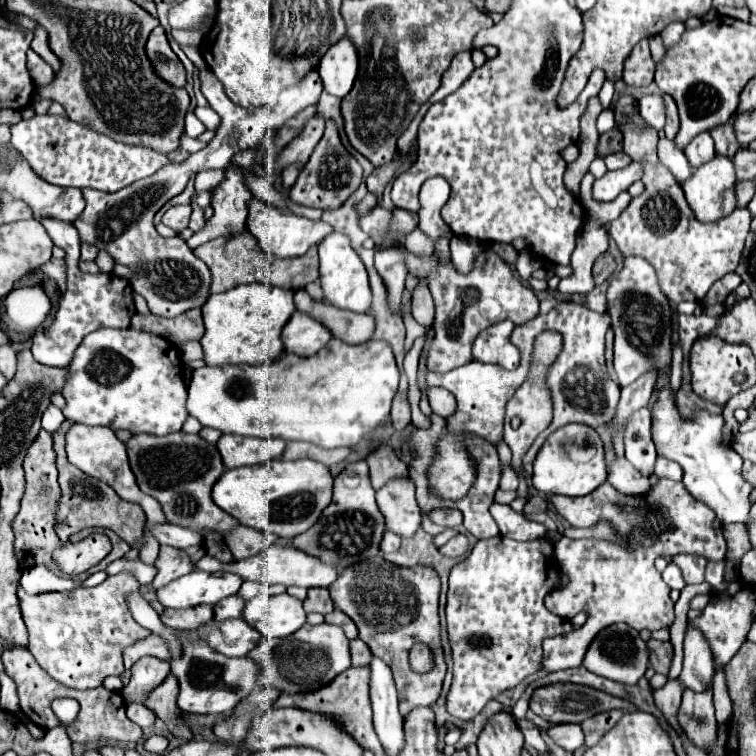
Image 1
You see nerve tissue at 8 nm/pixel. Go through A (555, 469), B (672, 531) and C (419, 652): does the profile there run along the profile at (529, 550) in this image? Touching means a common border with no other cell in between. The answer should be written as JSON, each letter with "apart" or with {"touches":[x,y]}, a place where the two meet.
{"A":"apart","B":{"touches":[550,636]},"C":"apart"}

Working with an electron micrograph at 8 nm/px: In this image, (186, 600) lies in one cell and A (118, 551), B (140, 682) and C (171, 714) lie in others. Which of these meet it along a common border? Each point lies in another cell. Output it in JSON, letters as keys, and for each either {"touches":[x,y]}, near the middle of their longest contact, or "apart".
{"A":"apart","B":"apart","C":"apart"}

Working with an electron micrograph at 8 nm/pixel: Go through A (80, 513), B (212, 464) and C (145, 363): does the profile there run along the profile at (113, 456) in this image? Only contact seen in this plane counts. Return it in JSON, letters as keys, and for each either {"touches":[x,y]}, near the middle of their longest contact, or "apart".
{"A":{"touches":[99,479]},"B":{"touches":[140,488]},"C":{"touches":[95,425]}}

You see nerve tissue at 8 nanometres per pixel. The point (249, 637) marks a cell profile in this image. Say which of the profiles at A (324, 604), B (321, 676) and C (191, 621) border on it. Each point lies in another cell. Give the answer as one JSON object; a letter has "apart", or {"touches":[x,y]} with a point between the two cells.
{"A":"apart","B":{"touches":[253,647]},"C":{"touches":[202,626]}}

